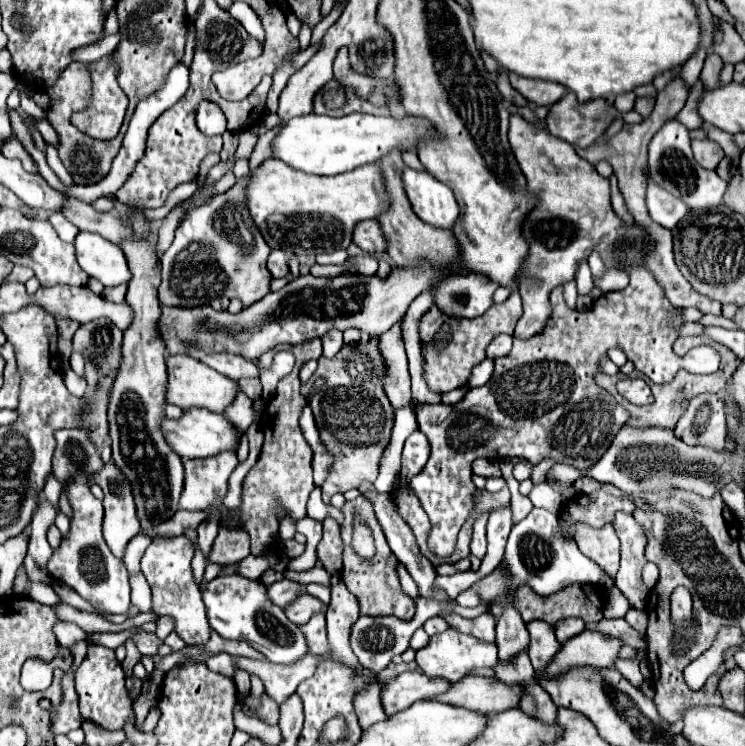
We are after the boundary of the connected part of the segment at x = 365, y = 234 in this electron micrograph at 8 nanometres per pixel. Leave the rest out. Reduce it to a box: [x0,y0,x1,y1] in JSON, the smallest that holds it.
[352,220,386,254]

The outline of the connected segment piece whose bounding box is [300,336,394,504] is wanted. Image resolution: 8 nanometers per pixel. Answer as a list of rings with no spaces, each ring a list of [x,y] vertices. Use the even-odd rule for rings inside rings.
[[[364,336],[360,342],[348,346],[332,356],[318,358],[318,370],[314,376],[301,385],[301,393],[310,400],[316,426],[320,430],[322,442],[334,456],[334,464],[326,482],[322,484],[322,500],[330,504],[334,494],[344,494],[350,488],[358,488],[362,482],[374,482],[380,468],[380,458],[390,444],[390,434],[394,426],[394,408],[386,398],[382,376],[386,372],[386,362],[378,348],[378,338],[372,340]],[[318,378],[326,378],[322,390],[312,394],[312,386]]]

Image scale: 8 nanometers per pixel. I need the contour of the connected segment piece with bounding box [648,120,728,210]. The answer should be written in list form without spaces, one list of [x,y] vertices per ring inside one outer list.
[[[678,120],[666,122],[656,132],[656,136],[650,140],[648,176],[654,184],[660,184],[660,188],[670,192],[678,200],[684,200],[684,204],[688,204],[688,208],[694,208],[694,210],[718,206],[722,202],[724,192],[726,192],[724,184],[728,186],[728,182],[724,182],[714,170],[706,170],[694,160],[694,154],[690,148],[690,132]]]

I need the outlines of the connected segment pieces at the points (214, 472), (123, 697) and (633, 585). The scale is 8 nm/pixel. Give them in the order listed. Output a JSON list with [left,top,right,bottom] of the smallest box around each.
[[180,452,236,510],[76,644,132,730],[614,512,648,610]]

